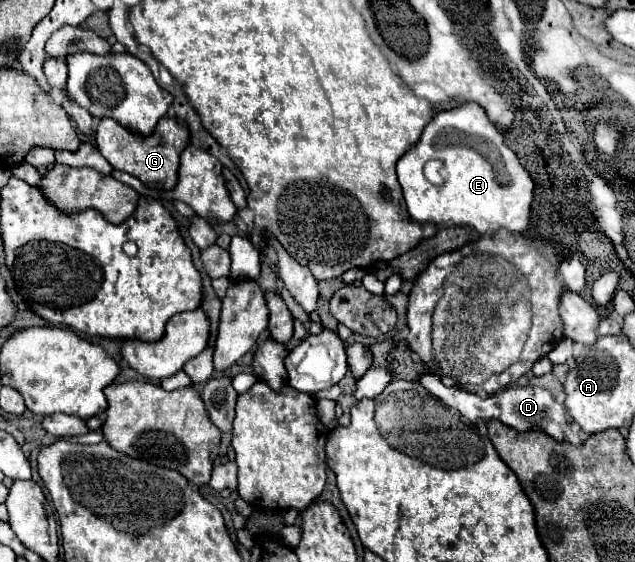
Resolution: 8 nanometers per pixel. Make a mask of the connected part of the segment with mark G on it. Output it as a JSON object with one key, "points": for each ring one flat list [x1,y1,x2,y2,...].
{"points":[[163,117,153,135,147,139,139,139,139,135,131,135,129,131,123,131,119,123,113,123,111,119,101,119,95,141,101,151,101,155,119,171,125,171,133,177,137,177,141,183,145,183,149,189,163,189,171,191,177,185,177,169,179,169,179,155,189,143,189,129,179,119]]}

